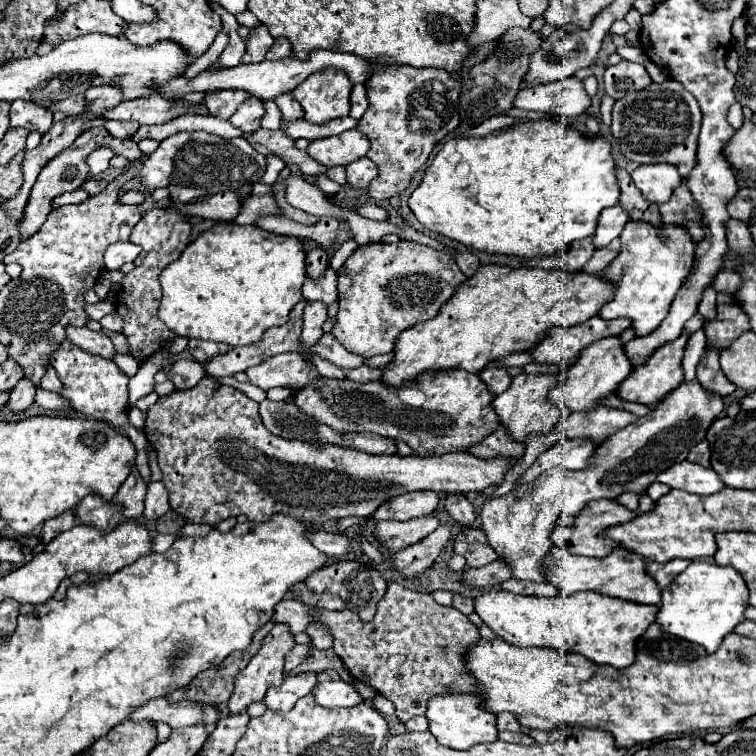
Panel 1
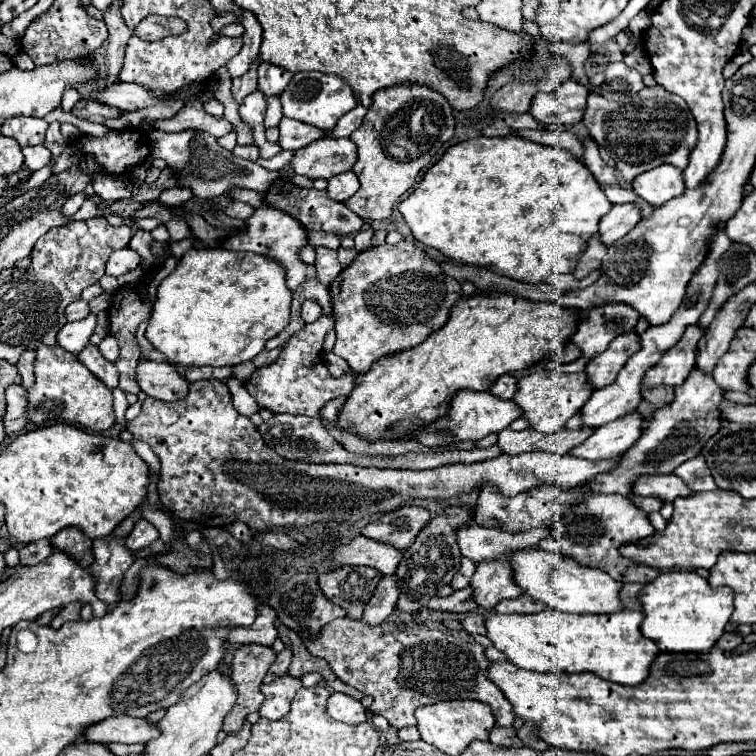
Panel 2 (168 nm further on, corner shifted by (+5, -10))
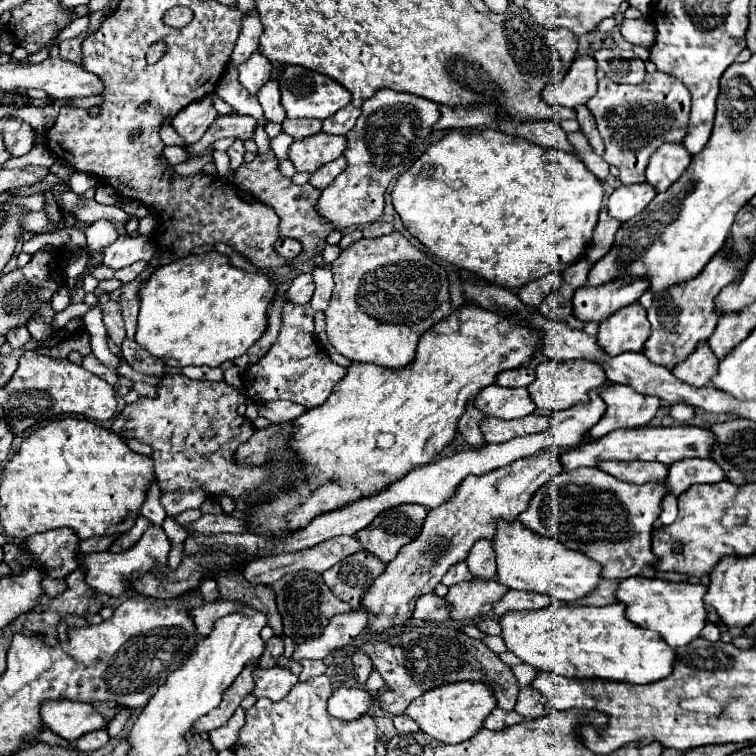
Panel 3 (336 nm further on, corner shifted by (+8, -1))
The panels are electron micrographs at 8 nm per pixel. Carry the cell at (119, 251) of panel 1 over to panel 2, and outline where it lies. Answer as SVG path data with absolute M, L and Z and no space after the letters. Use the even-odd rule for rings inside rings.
M122 248L122 250L116 250L114 254L108 256L106 274L120 276L120 274L126 274L130 270L136 270L138 264L140 264L138 254L134 250L130 250L130 248Z

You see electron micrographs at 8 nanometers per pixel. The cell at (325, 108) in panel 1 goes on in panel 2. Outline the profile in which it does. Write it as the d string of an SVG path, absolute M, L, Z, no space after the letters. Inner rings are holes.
M322 72L294 74L292 82L286 86L286 90L280 94L280 98L282 98L284 116L300 120L304 124L312 124L324 132L330 132L336 126L338 118L356 106L356 98L354 98L350 86L346 86L346 82L342 82L342 78L338 78L338 76L326 76Z

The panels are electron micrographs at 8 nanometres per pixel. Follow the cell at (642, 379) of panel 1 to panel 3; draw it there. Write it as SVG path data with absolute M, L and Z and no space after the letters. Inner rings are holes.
M719 251L691 281L677 283L669 287L665 293L653 297L653 305L649 307L649 323L651 323L651 337L645 343L645 357L657 365L663 365L667 369L673 369L679 361L683 361L699 341L707 341L711 333L715 331L717 319L721 315L721 309L715 305L715 297L725 285L731 285L739 281L747 261L733 261L727 253Z

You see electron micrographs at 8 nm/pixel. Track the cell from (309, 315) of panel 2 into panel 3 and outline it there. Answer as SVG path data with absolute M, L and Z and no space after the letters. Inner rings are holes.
M299 275L289 291L287 291L287 299L297 303L297 305L303 305L303 303L309 303L311 297L313 297L313 291L315 291L315 283L313 283L313 275Z

